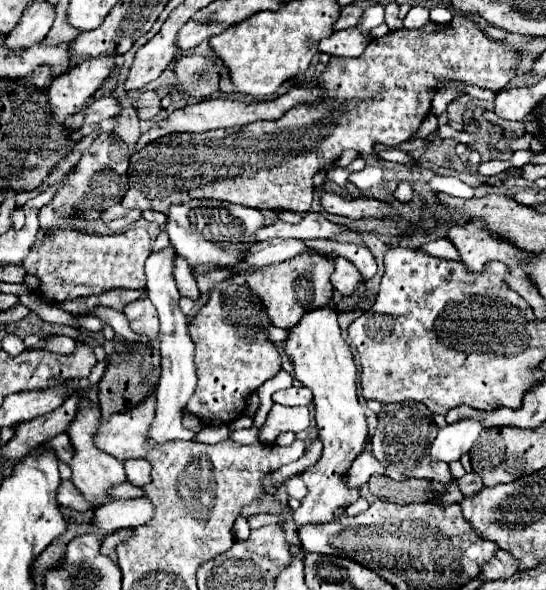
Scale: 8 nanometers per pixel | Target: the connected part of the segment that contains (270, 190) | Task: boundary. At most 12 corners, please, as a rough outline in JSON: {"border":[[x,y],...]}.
{"border":[[467,16],[331,58],[325,104],[163,136],[125,208],[309,212],[313,176],[413,138],[439,82],[501,90]]}

